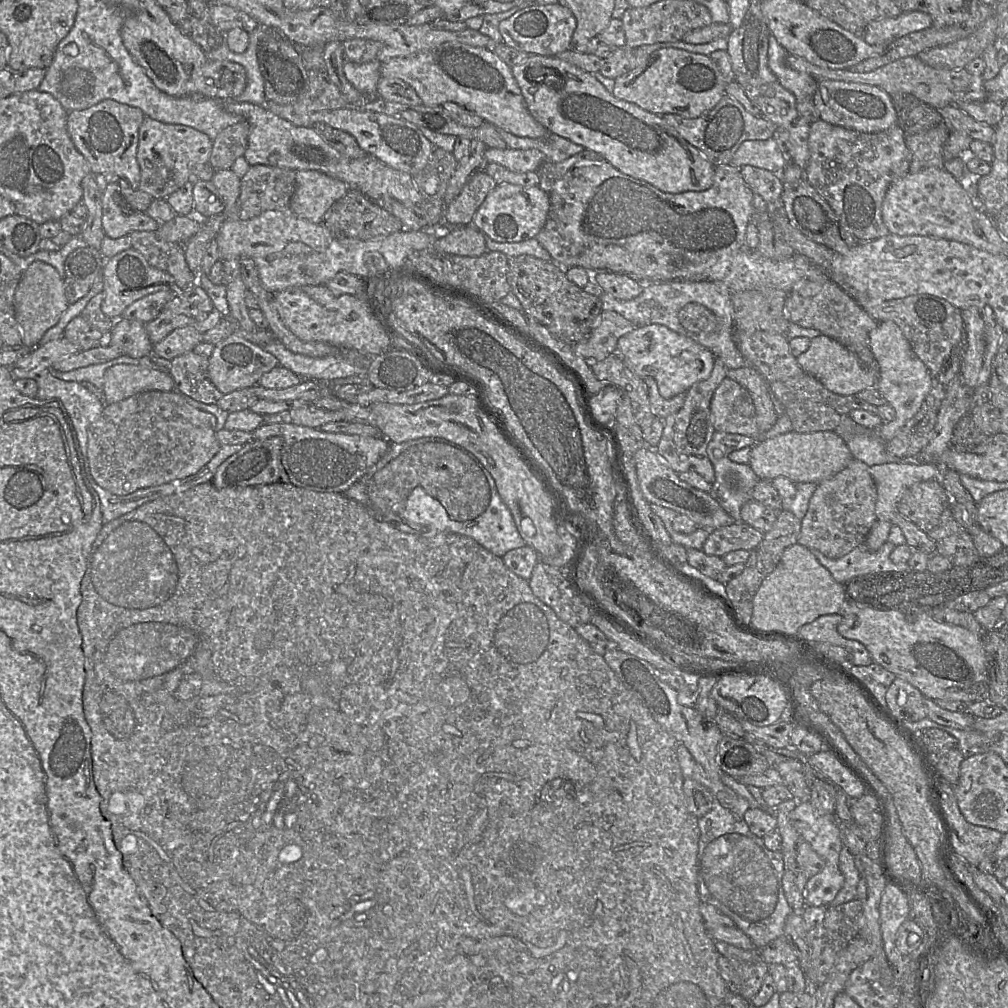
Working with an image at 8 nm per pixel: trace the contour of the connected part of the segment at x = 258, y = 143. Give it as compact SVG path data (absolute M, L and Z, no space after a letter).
M234 99L221 100L224 100L226 111L240 115L249 122L248 145L243 156L250 166L264 164L295 171L316 170L345 182L349 189L359 190L374 202L392 198L420 205L421 195L412 175L393 169L371 155L360 159L347 158L330 146L314 127L295 125L272 113L263 105L238 102Z

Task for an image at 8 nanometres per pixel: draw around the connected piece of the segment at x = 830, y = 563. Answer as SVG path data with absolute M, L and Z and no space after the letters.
M887 541L877 551L870 551L863 543L838 559L828 558L815 548L809 549L837 582L846 584L856 576L870 573L913 571L908 563L895 563L890 559L895 547L893 543Z

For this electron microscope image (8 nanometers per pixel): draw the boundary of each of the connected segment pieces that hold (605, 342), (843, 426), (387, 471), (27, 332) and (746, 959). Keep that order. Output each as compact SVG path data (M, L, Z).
M602 311L597 326L583 341L572 344L574 351L588 362L604 360L613 354L620 337L636 326L615 311Z
M841 415L836 428L850 449L853 458L864 462L869 467L886 463L925 463L917 457L898 458L886 451L886 443L878 434L878 430L868 429L856 423L849 415Z
M423 437L399 444L390 443L387 452L365 475L370 475L370 478L373 475L368 483L368 507L380 518L399 524L403 530L422 535L460 534L472 538L499 557L526 545L490 473L471 453L442 438Z
M43 261L33 262L23 273L14 295L15 318L20 327L22 345L35 348L43 335L60 320L68 308L65 279Z
M715 941L719 954L724 956L735 969L741 981L740 994L751 1000L761 988L768 973L768 964L758 950L744 950L723 941Z

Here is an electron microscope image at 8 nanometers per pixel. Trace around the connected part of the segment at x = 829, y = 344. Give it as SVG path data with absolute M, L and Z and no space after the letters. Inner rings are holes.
M822 334L811 340L808 350L797 361L804 372L813 375L828 390L839 395L855 395L865 389L876 388L879 381L879 370L866 367L841 343Z

